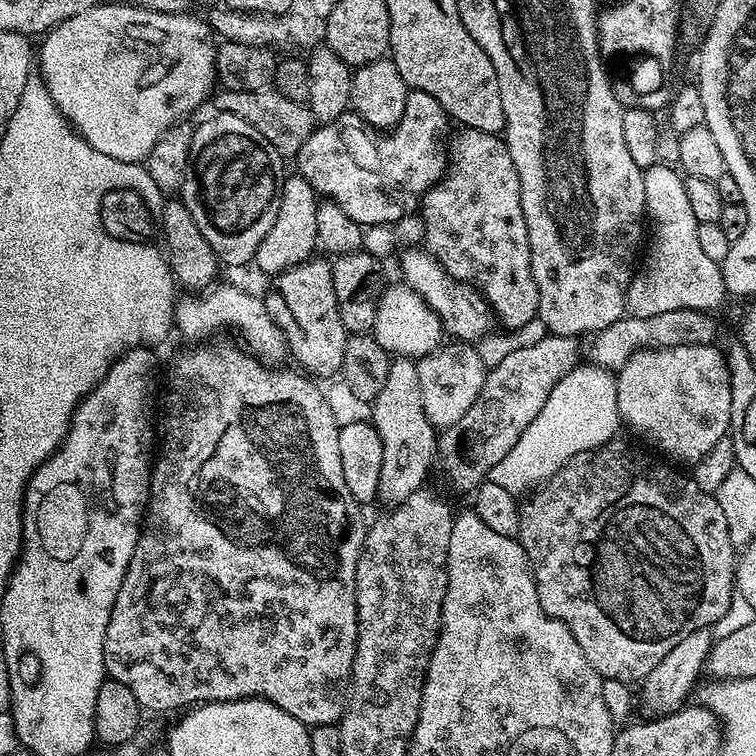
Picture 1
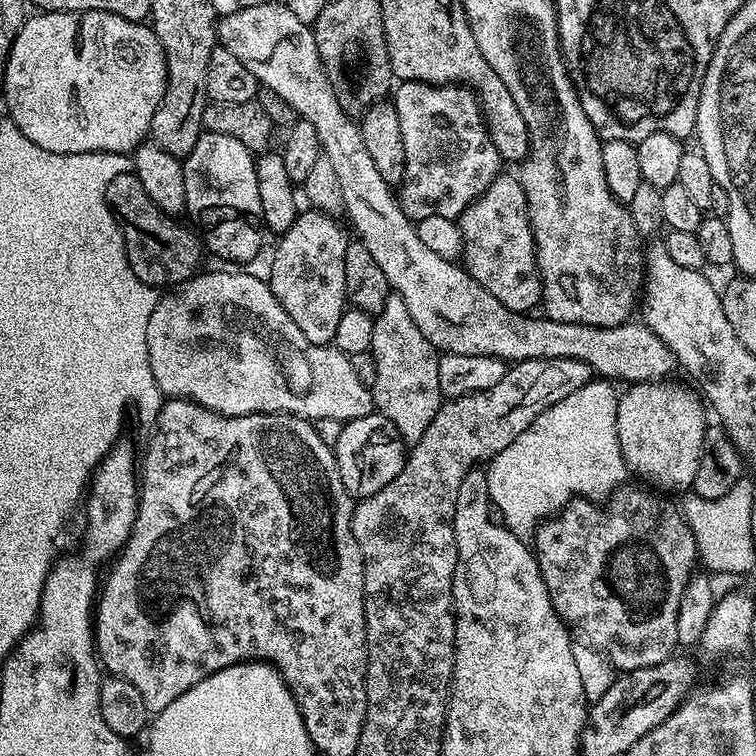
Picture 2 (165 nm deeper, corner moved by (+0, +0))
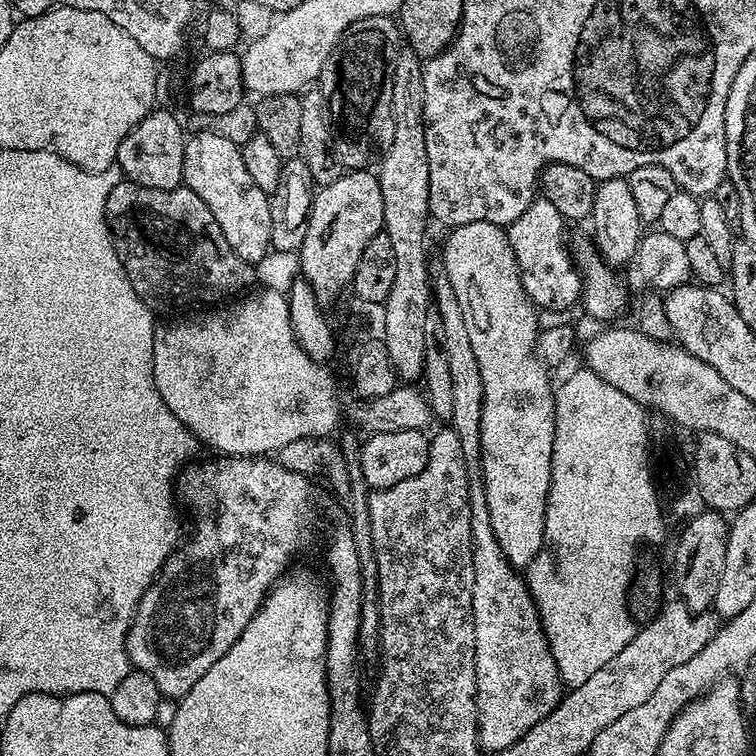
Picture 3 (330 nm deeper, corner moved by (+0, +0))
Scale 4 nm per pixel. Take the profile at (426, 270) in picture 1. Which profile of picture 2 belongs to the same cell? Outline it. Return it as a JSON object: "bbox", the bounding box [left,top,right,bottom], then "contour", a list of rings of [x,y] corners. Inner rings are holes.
{"bbox":[216,2,678,385],"contour":[[[266,2],[262,6],[250,6],[249,8],[239,7],[236,12],[230,13],[228,16],[219,17],[216,25],[216,35],[219,43],[230,54],[234,54],[234,58],[238,58],[238,62],[242,62],[242,66],[246,66],[246,70],[250,70],[250,74],[254,74],[257,85],[263,86],[267,91],[278,94],[278,98],[282,98],[293,110],[297,117],[301,120],[308,120],[320,139],[320,147],[322,149],[323,159],[327,160],[328,165],[334,170],[334,174],[338,174],[338,184],[342,186],[342,196],[344,198],[344,209],[346,217],[352,223],[351,231],[356,231],[355,239],[362,246],[366,246],[366,250],[370,250],[370,255],[374,258],[374,262],[378,262],[378,266],[382,266],[382,274],[386,274],[388,279],[388,287],[395,295],[402,298],[402,302],[406,302],[406,310],[410,310],[410,318],[414,318],[414,322],[418,326],[418,330],[422,330],[422,334],[432,344],[433,348],[441,353],[447,354],[470,354],[471,356],[496,356],[499,360],[505,362],[515,362],[518,360],[537,360],[538,358],[574,358],[586,362],[595,370],[603,379],[609,382],[617,382],[616,380],[628,380],[629,385],[642,384],[645,382],[664,382],[669,379],[668,376],[672,371],[677,371],[678,365],[676,355],[666,346],[666,342],[662,342],[662,338],[658,338],[658,334],[654,334],[648,329],[648,325],[643,322],[629,322],[619,324],[613,328],[599,328],[598,326],[586,326],[585,324],[571,324],[570,322],[558,322],[557,320],[549,320],[540,314],[525,314],[522,312],[512,312],[506,306],[502,306],[502,302],[498,302],[498,298],[494,298],[494,294],[490,294],[490,290],[483,288],[475,278],[468,273],[467,268],[461,266],[457,261],[444,260],[438,254],[434,254],[434,250],[428,249],[418,239],[416,233],[416,225],[409,220],[404,211],[400,209],[399,199],[394,195],[393,189],[382,178],[382,174],[378,174],[378,166],[374,166],[374,158],[370,158],[370,150],[366,150],[366,142],[362,142],[362,134],[360,133],[359,123],[347,112],[342,110],[342,106],[336,97],[336,91],[333,90],[332,84],[328,81],[328,75],[324,72],[324,63],[320,61],[318,54],[318,46],[316,45],[316,33],[309,25],[298,20],[297,15],[287,8],[282,2]]]}

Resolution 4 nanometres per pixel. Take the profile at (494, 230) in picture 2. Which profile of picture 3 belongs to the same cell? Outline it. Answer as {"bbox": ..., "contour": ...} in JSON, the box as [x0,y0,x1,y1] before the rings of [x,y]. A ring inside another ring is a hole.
{"bbox":[507,198,580,312],"contour":[[[537,198],[520,217],[507,225],[508,241],[514,250],[514,258],[520,267],[522,286],[537,309],[548,312],[564,312],[577,307],[580,295],[580,271],[576,269],[570,244],[564,241],[566,219],[552,202]]]}

